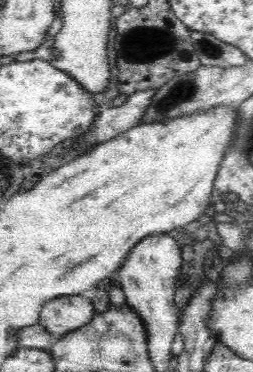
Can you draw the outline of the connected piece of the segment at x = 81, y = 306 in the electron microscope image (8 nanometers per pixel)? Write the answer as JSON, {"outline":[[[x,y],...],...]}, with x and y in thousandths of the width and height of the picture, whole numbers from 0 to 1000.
{"outline":[[[257,793],[190,806],[170,820],[162,839],[154,839],[150,868],[178,879],[202,901],[241,909],[269,892],[320,882],[332,871],[360,866],[360,855],[368,855],[375,839],[360,809],[324,793]]]}

